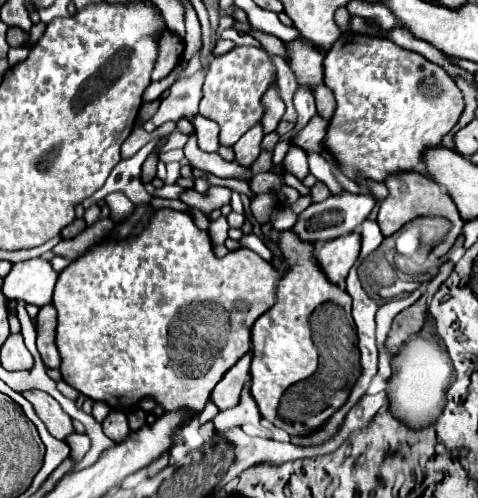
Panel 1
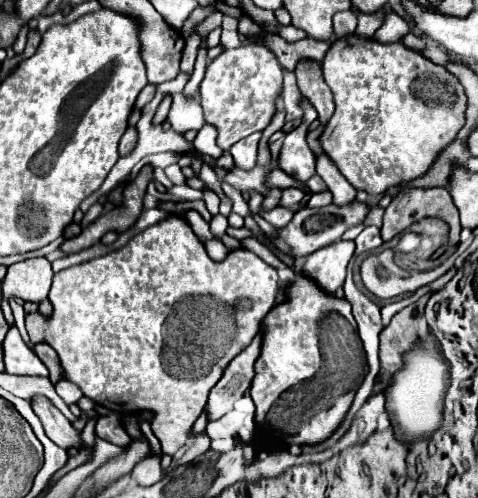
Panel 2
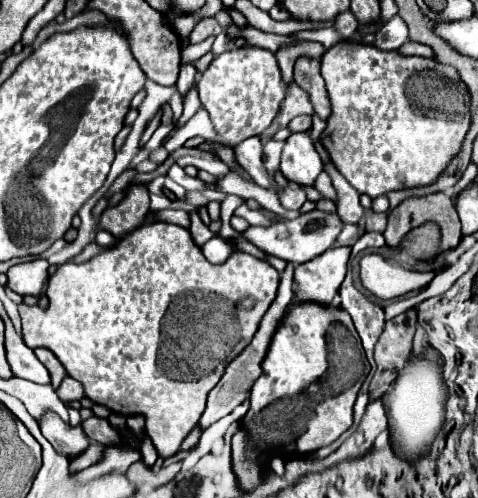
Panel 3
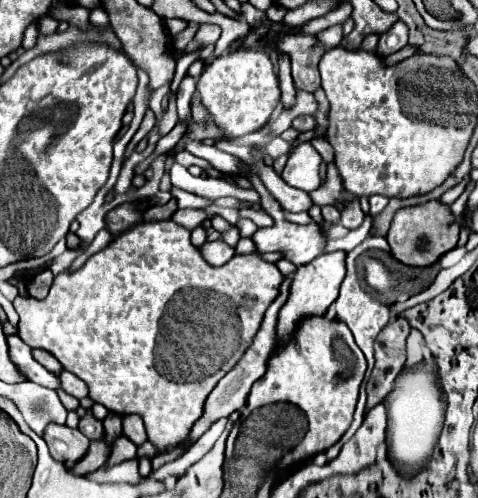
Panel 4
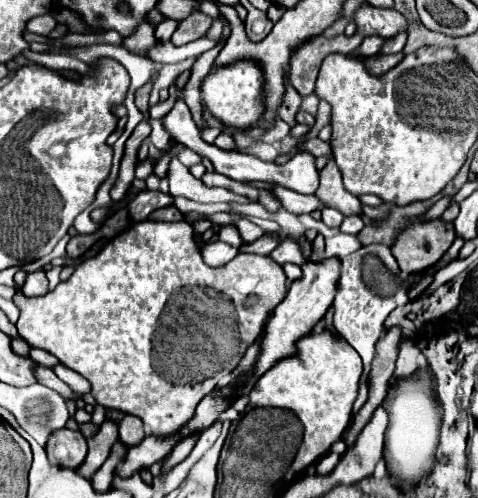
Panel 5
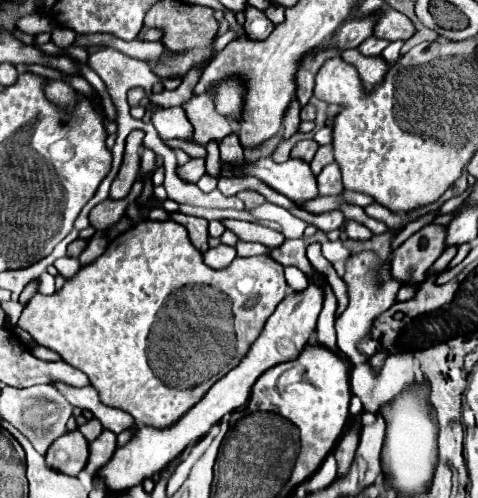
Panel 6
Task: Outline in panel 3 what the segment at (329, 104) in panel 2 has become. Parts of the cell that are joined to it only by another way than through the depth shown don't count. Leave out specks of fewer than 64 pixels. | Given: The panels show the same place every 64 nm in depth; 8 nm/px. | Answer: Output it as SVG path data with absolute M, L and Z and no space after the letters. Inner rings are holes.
M300 56L294 66L294 82L310 94L316 114L322 120L326 120L330 116L330 106L328 106L328 92L324 92L324 80L320 76L320 60Z

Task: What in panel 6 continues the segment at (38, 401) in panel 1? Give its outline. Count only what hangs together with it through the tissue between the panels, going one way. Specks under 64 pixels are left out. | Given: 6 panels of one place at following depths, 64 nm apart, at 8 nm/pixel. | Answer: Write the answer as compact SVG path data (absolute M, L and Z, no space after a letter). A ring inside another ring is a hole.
M66 432L52 444L46 454L46 464L62 474L78 476L88 462L88 440L78 432Z

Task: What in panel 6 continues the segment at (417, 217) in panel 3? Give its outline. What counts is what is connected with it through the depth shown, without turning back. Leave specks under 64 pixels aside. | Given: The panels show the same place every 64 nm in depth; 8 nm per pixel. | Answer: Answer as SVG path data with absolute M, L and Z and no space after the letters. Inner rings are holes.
M428 224L412 234L392 254L392 278L404 286L416 286L424 282L426 272L444 252L446 226Z

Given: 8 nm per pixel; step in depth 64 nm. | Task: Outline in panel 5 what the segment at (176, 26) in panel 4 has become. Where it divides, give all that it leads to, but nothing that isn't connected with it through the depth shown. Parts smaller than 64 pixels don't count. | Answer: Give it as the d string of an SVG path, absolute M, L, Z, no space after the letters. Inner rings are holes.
M164 20L162 24L158 24L154 28L154 38L156 40L170 40L170 34L176 30L176 22L174 20Z

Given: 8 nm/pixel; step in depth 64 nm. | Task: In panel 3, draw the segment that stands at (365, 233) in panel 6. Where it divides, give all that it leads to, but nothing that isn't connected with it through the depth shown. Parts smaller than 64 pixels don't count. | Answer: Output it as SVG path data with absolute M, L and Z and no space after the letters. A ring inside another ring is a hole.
M326 164L324 170L330 174L332 178L332 186L336 188L338 194L338 216L344 224L358 224L364 208L360 206L360 194L344 180L344 176L340 176L340 172L336 170L334 164Z

